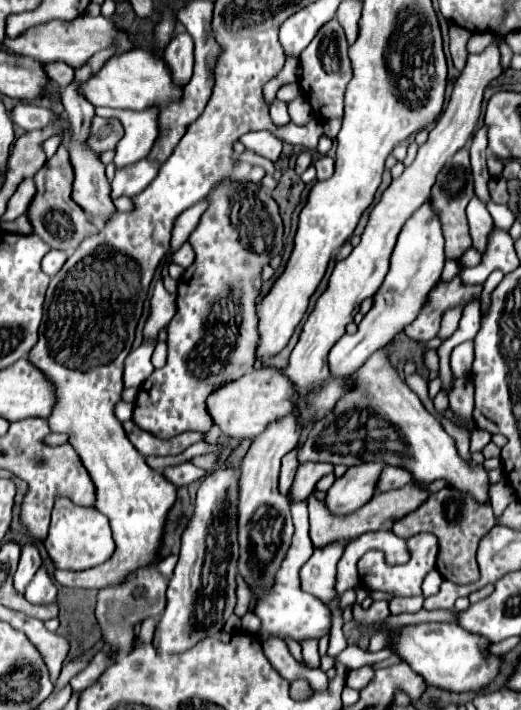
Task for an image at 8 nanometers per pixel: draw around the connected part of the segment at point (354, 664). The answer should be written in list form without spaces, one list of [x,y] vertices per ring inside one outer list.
[[[346,646],[346,650],[340,652],[340,662],[348,668],[348,670],[354,670],[354,668],[360,668],[360,666],[366,666],[366,664],[374,664],[374,662],[380,662],[390,658],[394,653],[391,649],[383,649],[376,654],[370,654],[370,652],[364,652],[360,650],[358,646]]]

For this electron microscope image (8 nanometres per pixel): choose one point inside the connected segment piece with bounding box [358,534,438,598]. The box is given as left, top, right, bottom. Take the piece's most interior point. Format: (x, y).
(375, 574)

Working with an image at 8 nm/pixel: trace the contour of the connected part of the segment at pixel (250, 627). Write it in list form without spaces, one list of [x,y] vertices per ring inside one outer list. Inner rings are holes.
[[[248,610],[248,614],[242,616],[242,630],[256,634],[256,628],[260,628],[260,618],[256,618],[254,610]]]

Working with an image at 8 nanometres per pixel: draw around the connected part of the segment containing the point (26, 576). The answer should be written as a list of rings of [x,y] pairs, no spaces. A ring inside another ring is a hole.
[[[26,544],[22,548],[22,558],[20,558],[20,564],[18,564],[18,570],[14,574],[14,588],[18,594],[24,594],[28,582],[34,578],[36,570],[40,568],[42,560],[40,560],[40,552],[34,544]]]

